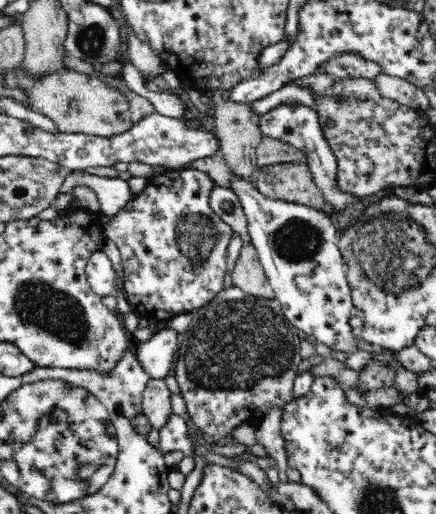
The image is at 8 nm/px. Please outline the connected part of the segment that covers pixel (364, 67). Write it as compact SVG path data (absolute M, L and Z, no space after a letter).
M348 51L323 62L316 69L316 73L328 73L337 81L347 79L347 77L364 77L375 80L379 73L383 73L383 66L379 62L363 58L357 52Z

